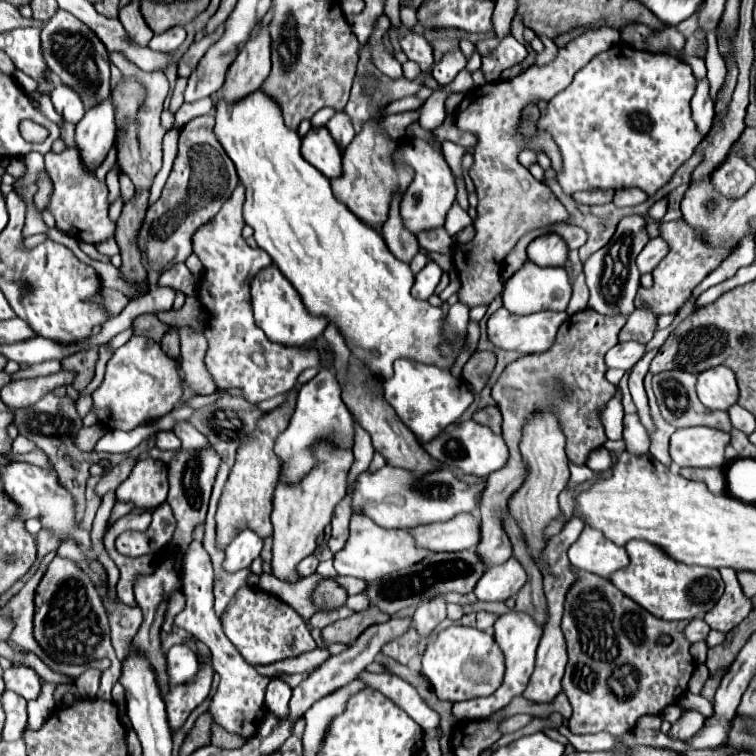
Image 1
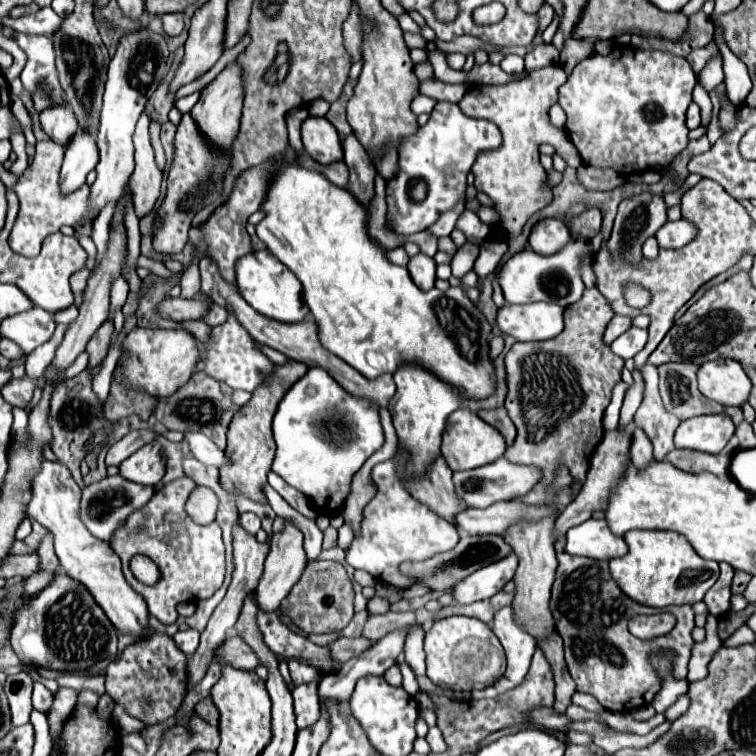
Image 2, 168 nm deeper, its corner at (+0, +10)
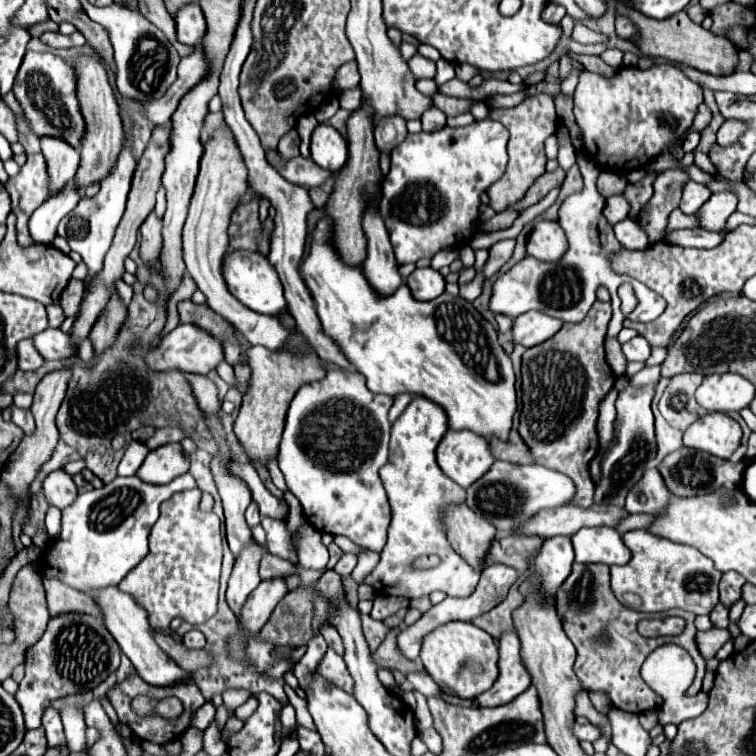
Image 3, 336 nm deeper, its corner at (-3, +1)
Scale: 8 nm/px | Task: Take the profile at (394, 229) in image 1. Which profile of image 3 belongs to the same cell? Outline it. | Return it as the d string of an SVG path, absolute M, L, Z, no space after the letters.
M392 115L392 117L382 117L376 123L374 129L374 137L376 137L376 147L380 151L392 151L396 145L400 145L406 139L408 131L406 131L406 119L400 115Z

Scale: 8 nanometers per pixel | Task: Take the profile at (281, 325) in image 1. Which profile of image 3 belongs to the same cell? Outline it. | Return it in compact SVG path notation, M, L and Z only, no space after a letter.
M258 251L226 253L222 259L222 275L226 279L228 291L248 309L262 313L262 315L272 315L272 317L278 317L282 311L286 311L286 299L282 293L282 283L278 281L278 273L270 265L270 261Z

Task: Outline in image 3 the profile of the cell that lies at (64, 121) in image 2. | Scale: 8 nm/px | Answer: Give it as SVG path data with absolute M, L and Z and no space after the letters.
M42 137L40 143L48 167L48 181L50 181L48 189L50 195L56 195L66 187L68 181L74 179L80 153L72 145L66 145L66 141L58 141L54 137Z

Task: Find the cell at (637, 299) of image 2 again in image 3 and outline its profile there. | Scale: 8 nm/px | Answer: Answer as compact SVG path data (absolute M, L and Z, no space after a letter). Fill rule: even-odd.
M578 153L576 163L584 177L584 189L566 197L558 211L558 215L560 215L558 223L564 229L566 239L568 239L566 253L558 261L552 261L552 263L538 261L534 257L524 257L512 269L508 269L504 275L500 275L492 285L490 311L502 313L502 315L508 315L514 319L526 311L538 309L538 311L548 313L550 317L556 317L564 323L580 323L586 317L592 303L596 301L598 287L606 287L612 295L612 301L616 303L618 285L628 281L634 287L634 295L638 301L636 309L632 311L632 321L650 323L658 315L664 313L666 301L658 293L654 293L652 289L642 285L640 281L632 279L630 275L618 275L612 269L610 257L614 253L618 253L622 249L622 245L614 237L612 225L606 221L606 217L602 213L606 199L596 189L596 179L598 179L600 167L594 165L594 159L590 159L584 153ZM540 285L542 285L542 297L540 297Z

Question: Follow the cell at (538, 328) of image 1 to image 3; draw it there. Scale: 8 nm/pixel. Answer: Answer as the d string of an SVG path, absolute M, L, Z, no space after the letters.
M530 311L530 313L524 313L522 317L514 319L512 337L514 337L514 343L520 343L524 347L534 347L534 345L544 343L552 335L556 335L560 327L562 327L562 321L558 321L546 313Z

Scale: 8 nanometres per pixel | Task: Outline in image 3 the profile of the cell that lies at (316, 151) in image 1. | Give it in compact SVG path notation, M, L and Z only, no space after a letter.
M320 123L314 129L310 153L316 165L332 173L342 169L348 159L348 147L344 137L332 125L326 125L326 123Z

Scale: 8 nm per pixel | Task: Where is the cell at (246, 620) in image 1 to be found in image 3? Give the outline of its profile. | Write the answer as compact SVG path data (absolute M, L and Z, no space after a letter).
M328 649L328 651L326 651L324 659L322 659L320 665L318 665L318 671L322 671L322 675L324 675L328 681L332 681L334 685L342 687L342 689L348 691L348 693L354 693L354 679L352 679L352 675L350 675L348 669L346 669L344 659L342 659L334 649Z

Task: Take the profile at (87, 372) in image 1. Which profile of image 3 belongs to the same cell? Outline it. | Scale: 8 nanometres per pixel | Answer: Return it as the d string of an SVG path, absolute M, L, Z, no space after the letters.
M114 291L88 335L92 339L96 353L102 353L106 347L110 347L110 343L114 343L124 319L126 319L126 305L122 303L120 295Z

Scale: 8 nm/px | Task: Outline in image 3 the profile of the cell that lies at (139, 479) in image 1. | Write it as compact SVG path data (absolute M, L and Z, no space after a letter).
M166 443L150 451L138 469L138 477L152 485L164 485L184 475L190 467L190 459L180 443Z

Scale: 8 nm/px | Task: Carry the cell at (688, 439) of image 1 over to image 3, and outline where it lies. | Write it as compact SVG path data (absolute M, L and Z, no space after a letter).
M714 411L702 415L684 433L684 445L730 459L742 439L740 425L726 413Z

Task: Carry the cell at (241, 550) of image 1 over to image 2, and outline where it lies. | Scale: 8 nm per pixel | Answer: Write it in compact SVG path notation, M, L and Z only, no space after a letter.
M253 512L241 514L241 516L239 516L239 524L241 524L241 528L243 528L247 534L251 534L251 536L255 536L255 534L261 530L261 520L259 520L259 516L255 516Z

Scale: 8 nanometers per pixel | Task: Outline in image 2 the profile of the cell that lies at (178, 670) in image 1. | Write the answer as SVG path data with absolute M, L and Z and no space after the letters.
M189 628L189 630L185 630L185 632L179 630L179 632L173 636L173 640L175 640L177 648L179 648L183 654L191 656L191 654L197 650L197 646L199 646L199 632L193 630L193 628Z

